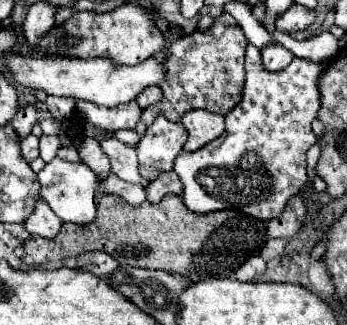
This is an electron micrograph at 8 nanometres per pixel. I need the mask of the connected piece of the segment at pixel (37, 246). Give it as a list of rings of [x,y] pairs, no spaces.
[[[101,193],[95,199],[97,205],[97,217],[89,225],[75,225],[75,223],[63,223],[61,231],[55,239],[45,237],[31,237],[25,241],[25,255],[23,261],[27,265],[41,265],[47,261],[63,261],[65,257],[75,257],[85,251],[105,251],[111,257],[115,257],[121,265],[131,267],[143,267],[143,269],[161,269],[171,271],[183,277],[189,277],[191,281],[205,279],[205,277],[231,277],[237,267],[241,267],[251,255],[257,255],[263,247],[263,241],[267,239],[267,227],[263,221],[253,219],[241,211],[227,209],[227,211],[215,211],[207,215],[195,215],[187,211],[179,195],[165,195],[161,203],[153,205],[149,201],[141,205],[131,205],[125,199],[119,199],[119,195],[107,195]]]

